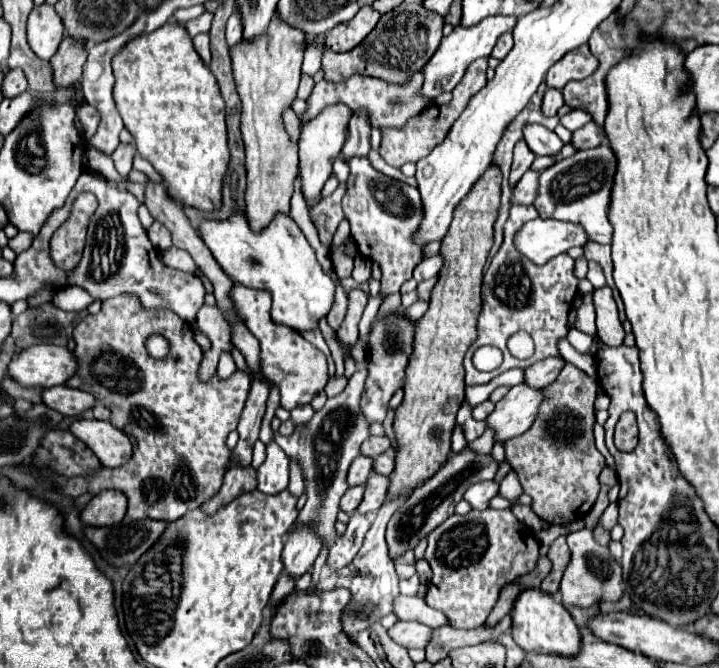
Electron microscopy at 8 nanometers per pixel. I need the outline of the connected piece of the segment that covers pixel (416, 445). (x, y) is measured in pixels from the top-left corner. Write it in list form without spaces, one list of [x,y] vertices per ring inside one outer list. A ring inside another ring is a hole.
[[[493,162],[485,174],[473,184],[471,192],[459,202],[455,208],[455,216],[451,222],[451,228],[447,236],[441,240],[441,250],[439,254],[443,256],[443,266],[437,274],[437,284],[431,290],[429,298],[429,310],[419,318],[413,328],[415,328],[415,338],[413,338],[413,352],[407,364],[405,372],[405,398],[401,406],[395,410],[395,434],[397,434],[397,464],[391,478],[389,486],[389,496],[401,494],[405,490],[417,488],[425,480],[429,480],[447,460],[451,452],[451,432],[455,428],[455,418],[457,410],[461,408],[461,402],[465,398],[465,370],[463,370],[463,356],[477,338],[477,316],[481,310],[481,282],[483,282],[483,266],[489,254],[489,248],[493,246],[493,222],[497,220],[497,210],[499,210],[499,200],[501,200],[501,168]]]

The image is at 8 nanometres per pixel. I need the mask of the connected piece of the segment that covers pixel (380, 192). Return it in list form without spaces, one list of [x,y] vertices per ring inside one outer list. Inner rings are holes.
[[[351,158],[347,160],[351,172],[349,172],[349,178],[347,178],[347,192],[343,196],[343,212],[345,212],[345,218],[349,220],[351,224],[351,238],[357,242],[357,250],[363,258],[369,258],[369,260],[375,260],[379,262],[381,266],[381,296],[387,298],[389,294],[395,294],[399,292],[401,284],[411,280],[411,274],[413,274],[413,268],[417,266],[417,262],[423,258],[423,246],[417,246],[413,244],[413,232],[417,230],[417,224],[421,222],[421,196],[417,192],[417,188],[405,184],[405,182],[399,182],[399,180],[393,180],[381,172],[377,172],[371,162],[367,158]]]

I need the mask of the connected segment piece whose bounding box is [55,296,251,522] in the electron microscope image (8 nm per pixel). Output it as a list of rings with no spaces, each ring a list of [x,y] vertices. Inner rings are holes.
[[[117,296],[113,300],[105,300],[97,314],[87,314],[73,330],[75,350],[73,358],[77,362],[77,372],[65,382],[71,388],[79,388],[91,392],[99,404],[111,410],[111,424],[129,434],[133,440],[133,460],[123,464],[123,468],[103,467],[93,478],[63,478],[57,476],[57,484],[63,494],[73,498],[83,492],[97,494],[101,490],[113,488],[121,490],[129,498],[127,516],[131,520],[177,520],[185,512],[199,508],[205,500],[213,498],[221,484],[231,458],[231,450],[227,448],[227,434],[237,428],[241,410],[245,406],[245,398],[249,392],[249,376],[243,370],[235,370],[229,378],[219,378],[213,374],[209,380],[199,378],[199,366],[203,360],[203,350],[195,342],[191,324],[185,324],[175,312],[153,310],[145,312],[131,296]],[[153,332],[159,332],[169,338],[171,352],[163,360],[155,360],[145,350],[145,338]]]

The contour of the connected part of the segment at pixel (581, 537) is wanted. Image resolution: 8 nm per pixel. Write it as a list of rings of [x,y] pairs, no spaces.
[[[579,530],[567,536],[567,544],[571,550],[571,562],[561,580],[561,602],[563,606],[591,606],[593,602],[621,598],[621,566],[593,540],[591,530]]]

